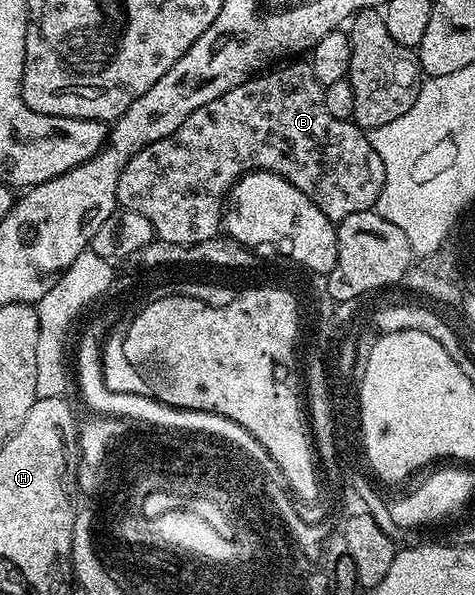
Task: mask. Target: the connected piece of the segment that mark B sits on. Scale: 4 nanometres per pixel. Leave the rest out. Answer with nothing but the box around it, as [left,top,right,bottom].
[116,64,384,245]

